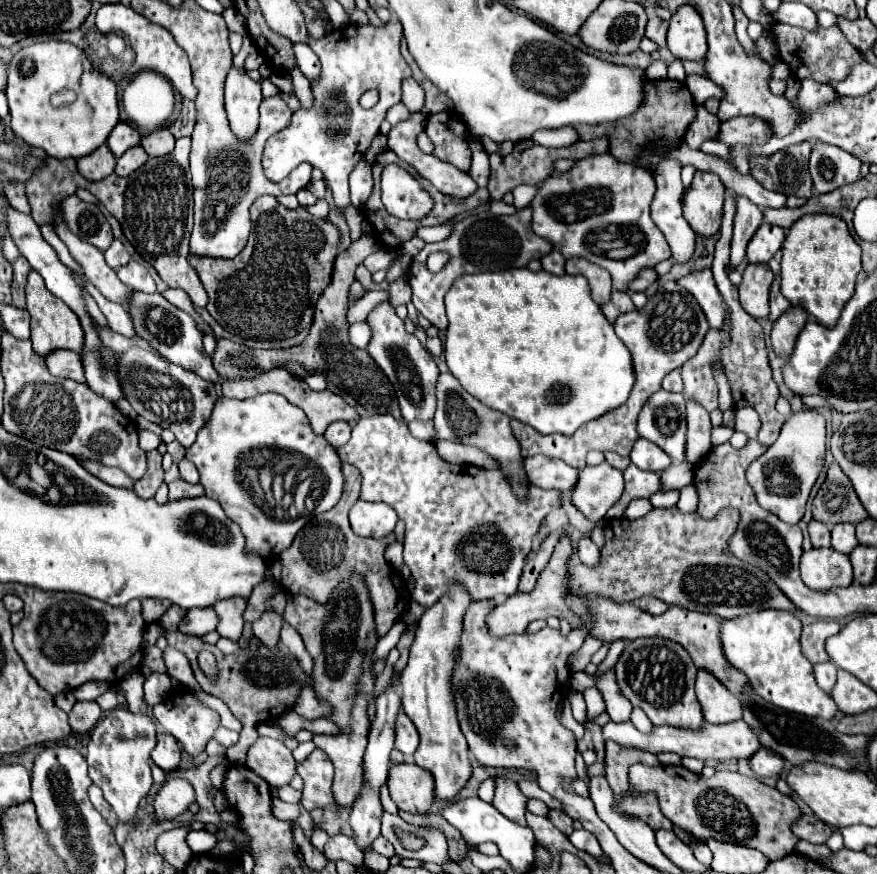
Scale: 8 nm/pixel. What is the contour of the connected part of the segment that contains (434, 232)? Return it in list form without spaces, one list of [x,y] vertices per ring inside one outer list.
[[[450,223],[436,225],[436,227],[418,227],[414,237],[422,239],[422,241],[426,241],[426,243],[430,243],[430,241],[442,241],[442,239],[446,239],[446,237],[450,235],[450,229],[452,229]]]

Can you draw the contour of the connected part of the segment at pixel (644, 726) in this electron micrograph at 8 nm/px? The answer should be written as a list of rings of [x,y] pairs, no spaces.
[[[639,707],[633,708],[630,720],[643,733],[649,733],[654,727],[644,711]]]

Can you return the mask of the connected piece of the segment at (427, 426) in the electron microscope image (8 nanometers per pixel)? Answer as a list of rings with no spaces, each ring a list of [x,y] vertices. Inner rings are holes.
[[[408,423],[408,427],[416,439],[424,439],[424,441],[428,441],[434,431],[434,423]]]

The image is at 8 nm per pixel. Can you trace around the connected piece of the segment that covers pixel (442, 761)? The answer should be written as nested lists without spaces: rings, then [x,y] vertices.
[[[452,583],[448,591],[422,613],[408,663],[400,675],[402,709],[420,733],[420,745],[414,753],[414,763],[434,775],[434,791],[436,799],[440,801],[452,801],[472,777],[468,745],[458,725],[456,701],[452,695],[452,675],[458,661],[456,653],[460,647],[460,635],[464,631],[462,621],[470,601],[468,589],[462,583]]]

